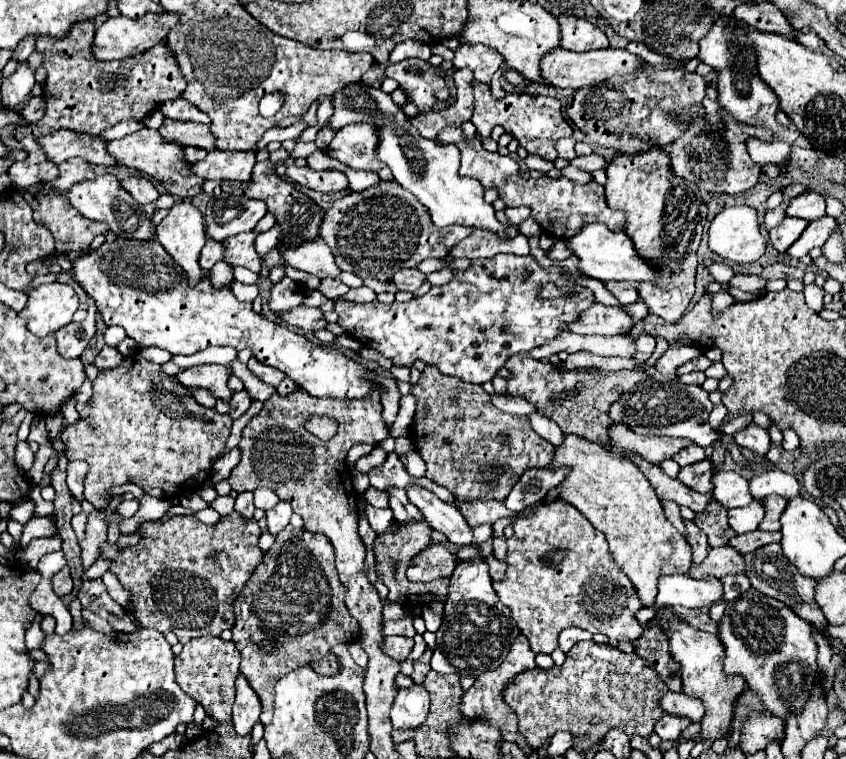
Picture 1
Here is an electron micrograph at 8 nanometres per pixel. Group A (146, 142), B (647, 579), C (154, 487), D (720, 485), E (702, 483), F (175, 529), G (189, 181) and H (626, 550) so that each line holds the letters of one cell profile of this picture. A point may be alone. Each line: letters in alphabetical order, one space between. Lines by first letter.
A G
B H
C
D
E
F

